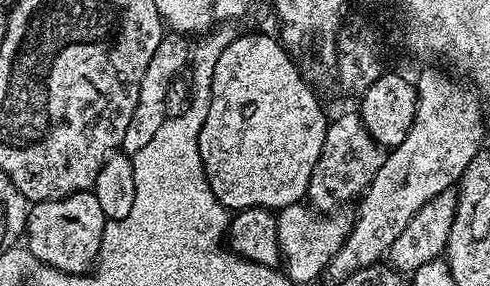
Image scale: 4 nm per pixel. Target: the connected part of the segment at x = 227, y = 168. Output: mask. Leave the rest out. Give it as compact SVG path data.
M243 32L238 38L232 40L232 44L229 44L224 52L221 52L220 60L216 63L216 72L212 77L211 107L208 111L208 118L204 121L204 126L199 130L199 150L207 182L215 194L216 200L220 204L224 204L226 209L231 212L256 208L257 206L277 212L286 206L302 202L306 198L306 189L312 180L312 168L316 168L316 160L320 160L320 148L324 148L328 117L326 118L325 112L322 111L322 106L318 103L313 88L302 79L302 74L293 61L297 62L277 37L269 38L266 34Z

